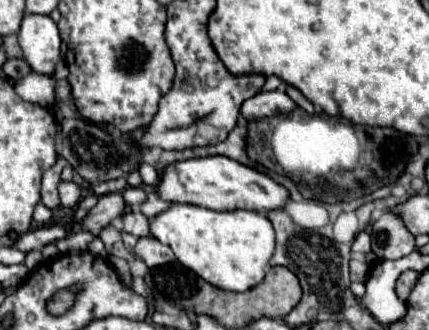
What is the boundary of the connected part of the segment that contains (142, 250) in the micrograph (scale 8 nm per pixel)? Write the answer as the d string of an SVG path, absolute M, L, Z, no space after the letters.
M152 236L138 238L138 244L136 244L134 252L136 252L136 256L142 258L150 268L168 264L168 262L174 260L174 254L172 254L170 246L164 246L162 242L158 242L158 240L152 238Z

